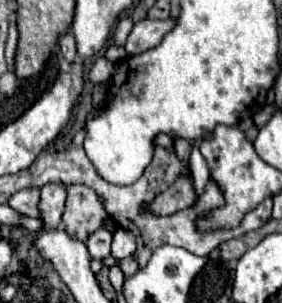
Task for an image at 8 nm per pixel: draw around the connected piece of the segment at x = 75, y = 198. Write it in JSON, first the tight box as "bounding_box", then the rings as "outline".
{"bounding_box":[63,184,107,242],"outline":[[[81,184],[67,186],[67,206],[63,214],[63,224],[65,232],[71,238],[85,242],[85,236],[89,236],[89,232],[95,232],[97,228],[103,228],[105,220],[107,212],[97,192]]]}

